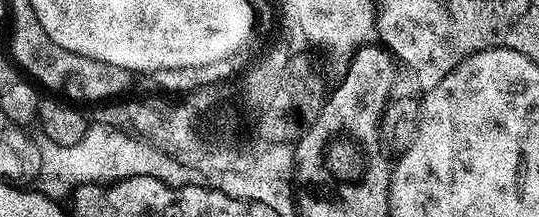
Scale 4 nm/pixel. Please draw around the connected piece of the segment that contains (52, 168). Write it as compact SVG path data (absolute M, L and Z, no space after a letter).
M102 122L92 123L85 138L81 138L81 142L73 142L73 146L57 146L57 142L45 135L40 135L37 143L41 154L42 175L48 176L55 184L68 184L68 189L71 190L80 188L82 184L106 186L134 176L157 178L171 188L204 183L202 174L192 165L177 162L169 154L154 148L152 144L146 144L144 140L137 140L134 136L127 136L121 130L110 128Z

